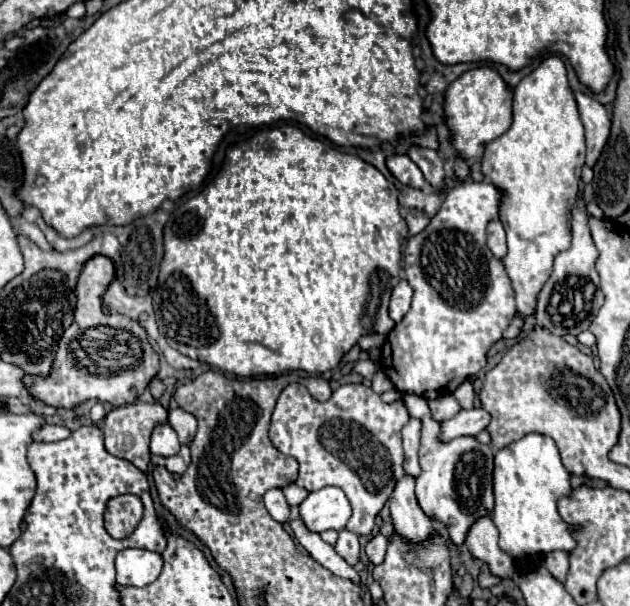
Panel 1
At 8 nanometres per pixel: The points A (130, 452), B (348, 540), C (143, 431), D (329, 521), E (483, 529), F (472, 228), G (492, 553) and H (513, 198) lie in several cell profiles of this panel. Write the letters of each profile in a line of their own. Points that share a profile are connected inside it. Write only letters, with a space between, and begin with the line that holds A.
A C
B
D
E G
F
H

